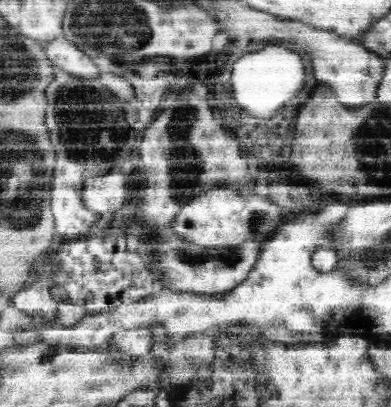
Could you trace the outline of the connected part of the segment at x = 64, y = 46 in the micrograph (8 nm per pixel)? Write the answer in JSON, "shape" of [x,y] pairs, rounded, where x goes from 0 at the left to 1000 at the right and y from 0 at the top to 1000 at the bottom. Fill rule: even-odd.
{"shape":[[[148,93],[148,103],[128,103],[123,113],[128,113],[123,123],[128,147],[138,152],[138,162],[153,162],[164,177],[220,187],[220,192],[256,187],[256,167],[246,162],[246,152],[184,103]]]}

